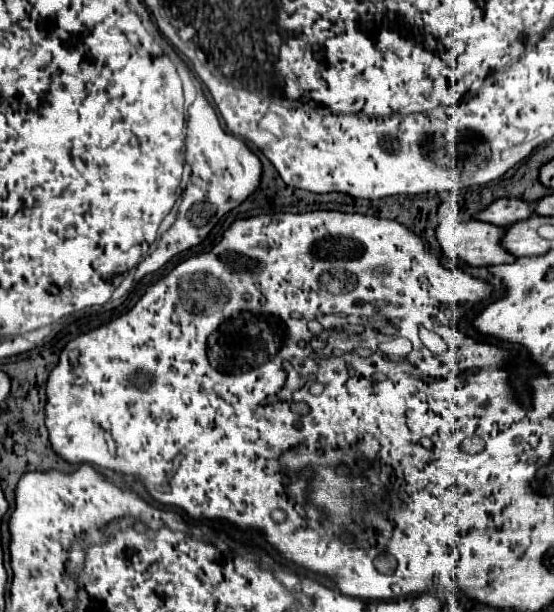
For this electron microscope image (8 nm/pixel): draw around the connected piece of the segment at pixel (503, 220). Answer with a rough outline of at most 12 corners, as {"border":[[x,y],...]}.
{"border":[[498,199],[476,219],[500,227],[534,215],[530,203]]}

